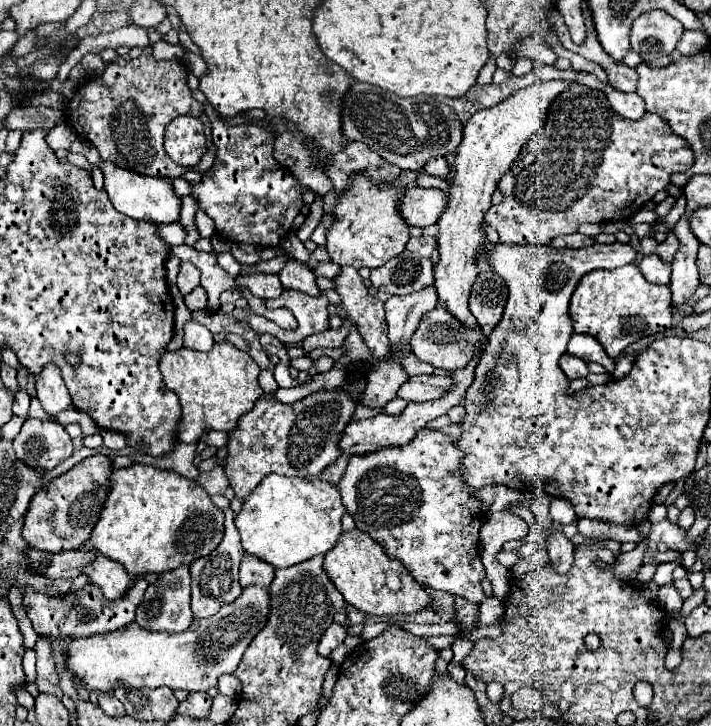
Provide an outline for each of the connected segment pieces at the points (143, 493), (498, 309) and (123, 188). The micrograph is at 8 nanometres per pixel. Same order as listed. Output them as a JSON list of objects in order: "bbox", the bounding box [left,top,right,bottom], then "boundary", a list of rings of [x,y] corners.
[{"bbox":[90,465,224,577],"boundary":[[[150,465],[112,469],[110,493],[100,513],[90,545],[102,555],[120,561],[130,577],[164,573],[212,553],[224,535],[224,513],[214,507],[198,481]]]},{"bbox":[470,271,508,331],"boundary":[[[482,271],[470,289],[470,313],[476,317],[484,331],[492,331],[502,319],[508,299],[508,289],[498,273]]]},{"bbox":[70,137,180,223],"boundary":[[[82,137],[72,143],[70,151],[76,151],[76,153],[84,155],[90,165],[98,167],[104,173],[104,191],[110,195],[110,201],[112,201],[112,205],[116,207],[118,213],[128,215],[132,219],[152,221],[152,223],[176,223],[178,221],[180,197],[172,191],[172,185],[168,183],[168,179],[140,175],[140,173],[134,173],[130,169],[118,167],[118,165],[114,165],[110,161],[102,161],[102,157],[94,149],[94,145],[90,145],[90,141],[86,141]]]}]

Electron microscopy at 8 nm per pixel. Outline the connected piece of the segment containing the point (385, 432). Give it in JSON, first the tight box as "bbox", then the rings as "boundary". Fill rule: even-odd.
{"bbox":[340,359,478,455],"boundary":[[[472,359],[466,369],[458,369],[452,373],[452,379],[454,379],[454,387],[450,389],[450,393],[438,401],[424,401],[424,403],[408,403],[404,413],[398,415],[398,417],[390,417],[390,415],[376,415],[376,417],[370,417],[370,419],[354,419],[350,421],[350,425],[346,425],[346,429],[342,431],[342,437],[340,437],[340,449],[344,455],[366,455],[366,453],[374,453],[378,449],[384,449],[384,447],[392,447],[392,445],[406,445],[414,439],[416,431],[422,429],[428,421],[436,419],[438,415],[444,415],[448,413],[450,407],[458,405],[462,399],[464,399],[464,393],[466,389],[472,385],[474,381],[474,369],[476,369],[478,361]]]}

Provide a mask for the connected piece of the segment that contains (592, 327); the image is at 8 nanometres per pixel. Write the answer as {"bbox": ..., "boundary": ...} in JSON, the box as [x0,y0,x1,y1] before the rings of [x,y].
{"bbox":[570,265,672,359],"boundary":[[[636,265],[618,267],[612,271],[590,271],[580,279],[576,291],[572,293],[570,317],[576,333],[596,337],[608,357],[616,359],[630,343],[672,327],[670,287],[648,283]]]}

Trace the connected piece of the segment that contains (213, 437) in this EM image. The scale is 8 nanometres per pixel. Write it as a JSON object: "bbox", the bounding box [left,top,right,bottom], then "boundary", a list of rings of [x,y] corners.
{"bbox":[202,431,230,447],"boundary":[[[212,431],[210,435],[206,433],[204,437],[202,437],[202,441],[206,441],[208,445],[214,445],[214,447],[226,447],[228,445],[228,439],[230,439],[230,435],[228,433],[218,433],[218,431]]]}

